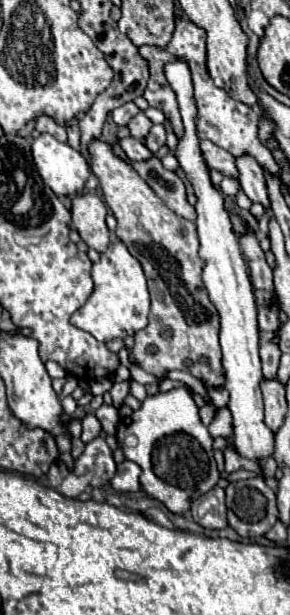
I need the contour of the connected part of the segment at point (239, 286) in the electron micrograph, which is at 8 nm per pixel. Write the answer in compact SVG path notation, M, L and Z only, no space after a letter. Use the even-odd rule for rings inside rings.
M174 61L164 65L164 73L178 97L184 131L186 131L184 137L178 141L176 157L198 197L196 225L198 225L198 237L200 237L200 257L206 261L204 287L208 289L210 301L216 305L220 313L220 345L224 355L222 365L226 369L226 389L230 391L228 409L234 419L234 445L242 457L252 457L260 461L262 457L268 457L274 453L274 433L264 425L264 407L262 407L262 393L260 393L262 369L260 369L260 355L258 355L260 335L258 335L256 301L252 293L252 283L250 283L246 261L238 245L238 237L232 231L232 223L224 207L224 197L218 189L212 187L206 161L200 153L200 141L196 135L196 103L192 97L194 87L190 79L190 69L184 61Z

